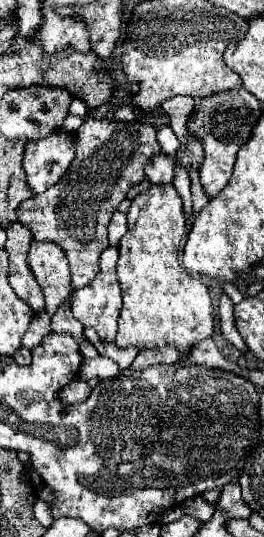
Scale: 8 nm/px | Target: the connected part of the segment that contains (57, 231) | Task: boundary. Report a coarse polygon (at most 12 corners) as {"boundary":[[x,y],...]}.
{"boundary":[[88,116],[76,158],[18,220],[62,246],[74,290],[110,216],[162,154],[148,122]]}

